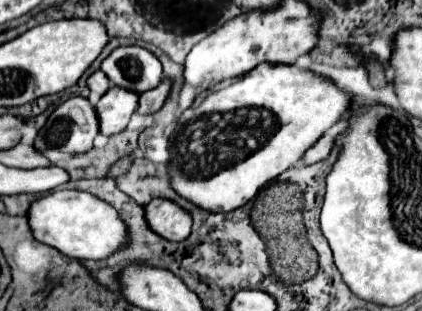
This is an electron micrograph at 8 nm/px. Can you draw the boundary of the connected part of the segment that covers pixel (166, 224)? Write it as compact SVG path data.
M155 199L145 207L149 229L169 241L185 241L191 235L191 215L167 199Z

